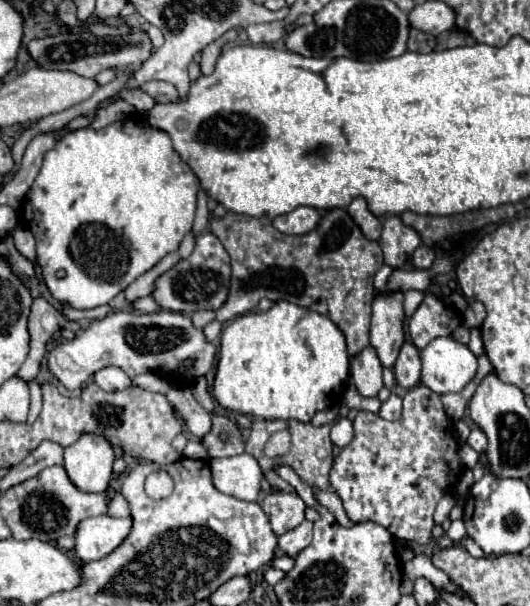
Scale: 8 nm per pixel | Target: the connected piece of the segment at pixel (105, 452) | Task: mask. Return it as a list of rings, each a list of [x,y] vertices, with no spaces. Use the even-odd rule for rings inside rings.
[[[83,435],[65,449],[63,467],[75,487],[87,493],[103,493],[111,479],[113,449],[101,435]]]

